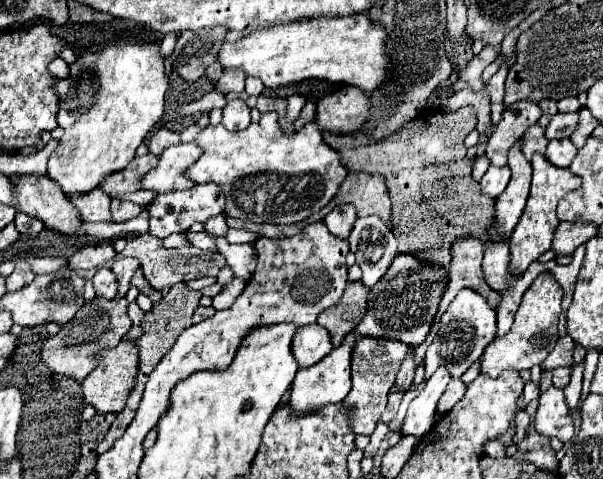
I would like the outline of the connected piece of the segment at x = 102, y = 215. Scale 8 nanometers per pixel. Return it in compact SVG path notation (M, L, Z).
M93 189L87 195L71 197L71 203L79 209L83 221L113 221L109 211L111 197L101 189Z

